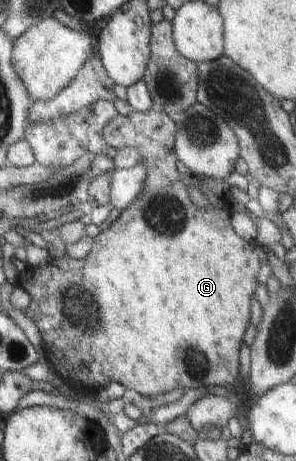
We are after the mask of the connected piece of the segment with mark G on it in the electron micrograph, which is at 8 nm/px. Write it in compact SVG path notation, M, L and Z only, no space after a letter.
M150 108L145 112L135 112L129 115L117 115L104 130L109 145L115 150L129 147L136 150L141 157L140 165L145 169L146 177L143 190L138 197L122 211L121 215L113 221L107 231L101 232L94 238L91 252L85 259L49 259L43 267L29 267L27 273L21 277L21 285L31 293L32 301L29 306L29 315L37 323L41 334L45 337L47 349L45 357L53 364L65 384L73 387L81 393L93 395L95 391L110 387L113 382L123 385L127 390L133 390L143 397L153 398L158 394L165 394L176 388L194 389L234 385L239 381L239 349L243 342L247 324L250 321L250 299L254 295L257 285L257 275L261 263L264 261L264 253L254 242L247 242L237 235L230 223L229 213L225 213L221 207L207 205L197 207L189 197L189 191L195 185L189 179L181 176L176 167L176 153L173 152L176 141L177 125L175 119L164 110Z

